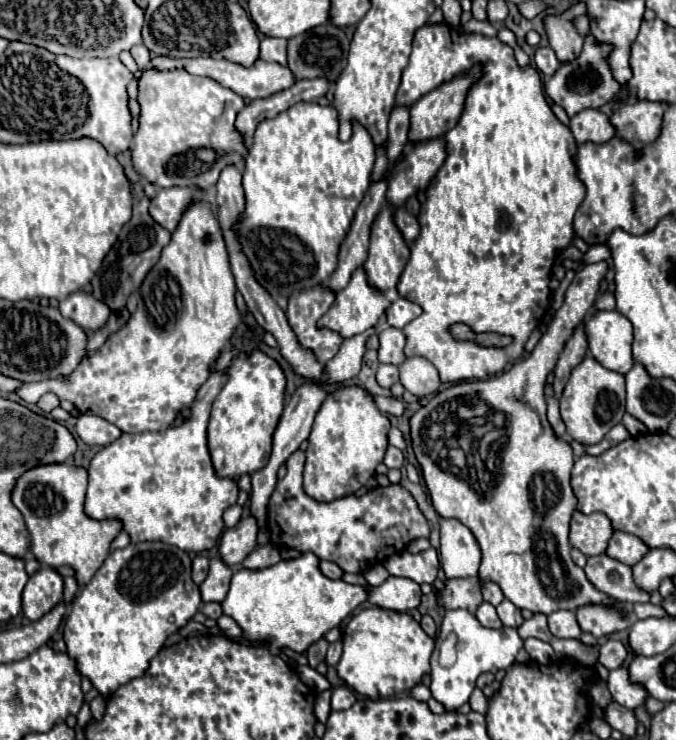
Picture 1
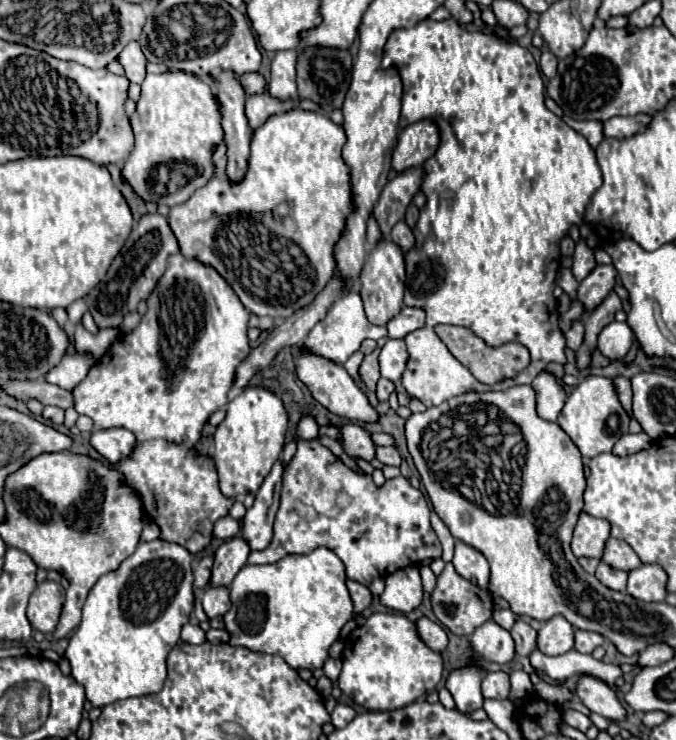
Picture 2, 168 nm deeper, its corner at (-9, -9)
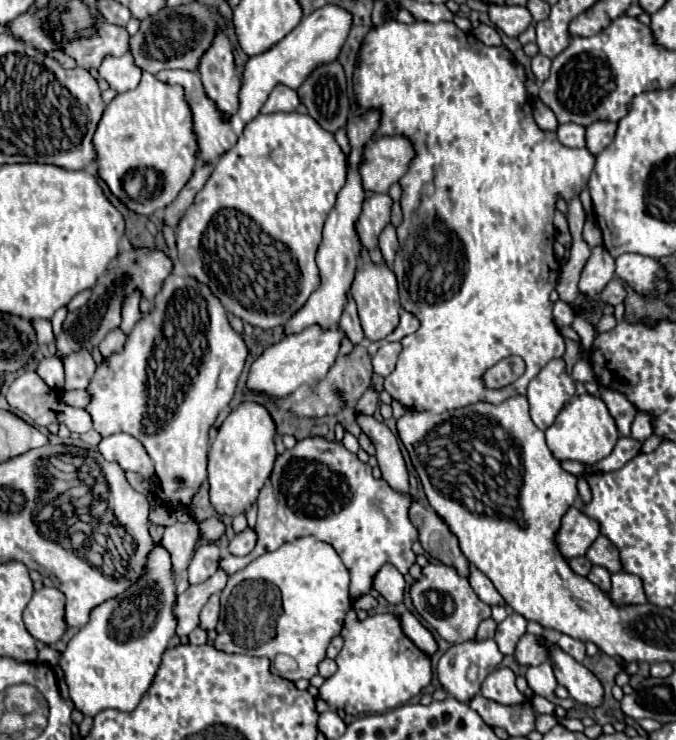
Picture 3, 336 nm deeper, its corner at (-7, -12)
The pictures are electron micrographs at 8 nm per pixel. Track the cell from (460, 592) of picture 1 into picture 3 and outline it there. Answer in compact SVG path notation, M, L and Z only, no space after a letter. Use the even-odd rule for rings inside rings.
M428 562L422 568L422 576L410 584L410 598L414 610L450 644L472 640L478 624L490 618L490 606L476 596L470 582L456 576L454 568L444 568L442 564Z

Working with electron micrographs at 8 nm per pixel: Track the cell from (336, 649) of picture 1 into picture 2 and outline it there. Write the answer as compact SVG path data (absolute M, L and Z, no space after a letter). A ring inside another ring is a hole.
M326 659L322 669L330 681L336 681L340 677L340 671L342 671L342 659Z

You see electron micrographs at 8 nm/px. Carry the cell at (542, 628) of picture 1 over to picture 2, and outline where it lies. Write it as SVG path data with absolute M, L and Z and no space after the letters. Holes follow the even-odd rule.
M518 621L518 625L514 625L512 637L516 641L518 655L530 655L538 645L538 631L532 629L526 621Z

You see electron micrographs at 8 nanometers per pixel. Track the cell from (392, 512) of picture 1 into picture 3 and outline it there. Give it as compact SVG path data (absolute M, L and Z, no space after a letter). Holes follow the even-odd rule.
M306 438L296 442L294 448L286 448L278 454L270 482L262 488L256 504L256 546L242 558L222 554L220 570L228 576L246 568L258 556L278 550L284 542L312 534L334 546L350 570L350 602L354 604L372 590L372 576L382 564L392 562L402 574L408 574L408 568L416 562L412 552L416 528L412 528L408 520L408 500L392 492L384 480L376 480L372 468L360 462L358 456L348 452L340 442Z

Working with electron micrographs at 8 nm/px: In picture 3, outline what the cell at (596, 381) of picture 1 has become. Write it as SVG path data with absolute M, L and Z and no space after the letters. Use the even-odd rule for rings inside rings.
M582 394L570 400L570 404L556 416L554 424L546 428L546 444L558 460L576 460L586 466L606 458L616 446L618 438L620 434L616 430L616 422L612 420L606 404L590 394Z

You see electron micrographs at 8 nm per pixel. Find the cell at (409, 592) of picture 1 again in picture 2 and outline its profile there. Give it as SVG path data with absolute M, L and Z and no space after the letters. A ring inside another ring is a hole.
M406 567L386 577L386 589L380 595L380 603L392 611L410 613L420 607L422 597L424 589L418 567Z

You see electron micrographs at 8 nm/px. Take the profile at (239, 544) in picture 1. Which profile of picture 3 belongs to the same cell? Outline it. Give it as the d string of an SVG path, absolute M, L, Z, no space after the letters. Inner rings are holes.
M218 570L202 584L188 586L186 592L176 596L176 602L172 606L172 612L176 616L176 636L186 636L198 626L198 616L204 604L208 602L208 596L212 596L212 592L220 592L226 580L228 576L222 570Z

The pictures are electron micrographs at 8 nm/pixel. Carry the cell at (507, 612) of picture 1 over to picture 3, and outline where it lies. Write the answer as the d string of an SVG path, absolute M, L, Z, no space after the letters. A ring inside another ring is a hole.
M492 618L482 620L482 624L478 626L478 632L476 632L474 640L488 640L488 638L494 636L494 632L496 632L496 622Z

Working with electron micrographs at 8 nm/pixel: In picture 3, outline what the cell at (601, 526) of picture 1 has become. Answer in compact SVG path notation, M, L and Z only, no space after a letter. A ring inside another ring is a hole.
M572 506L562 516L554 542L560 554L568 560L568 558L584 556L590 544L596 540L596 536L600 536L598 524L592 518L588 518L584 512L580 512L576 506Z

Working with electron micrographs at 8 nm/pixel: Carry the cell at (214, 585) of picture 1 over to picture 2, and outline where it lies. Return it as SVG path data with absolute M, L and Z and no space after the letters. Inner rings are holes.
M208 587L202 599L204 611L210 619L222 617L230 609L230 591L228 587Z

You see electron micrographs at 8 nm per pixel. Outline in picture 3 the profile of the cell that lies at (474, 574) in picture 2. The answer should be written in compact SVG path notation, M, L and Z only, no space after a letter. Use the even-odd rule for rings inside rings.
M472 566L472 572L470 572L470 578L468 578L468 580L470 580L470 586L474 588L474 592L478 594L478 598L480 598L482 602L486 602L486 604L490 604L490 606L498 606L498 604L506 606L504 598L502 598L500 592L494 588L494 584L490 582L490 578L484 576L478 568Z

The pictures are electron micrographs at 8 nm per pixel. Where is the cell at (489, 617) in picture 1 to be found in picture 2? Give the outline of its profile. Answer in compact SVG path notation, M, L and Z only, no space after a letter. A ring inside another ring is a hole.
M496 621L482 623L472 635L472 649L490 663L508 663L514 659L514 639L510 631L500 627Z

